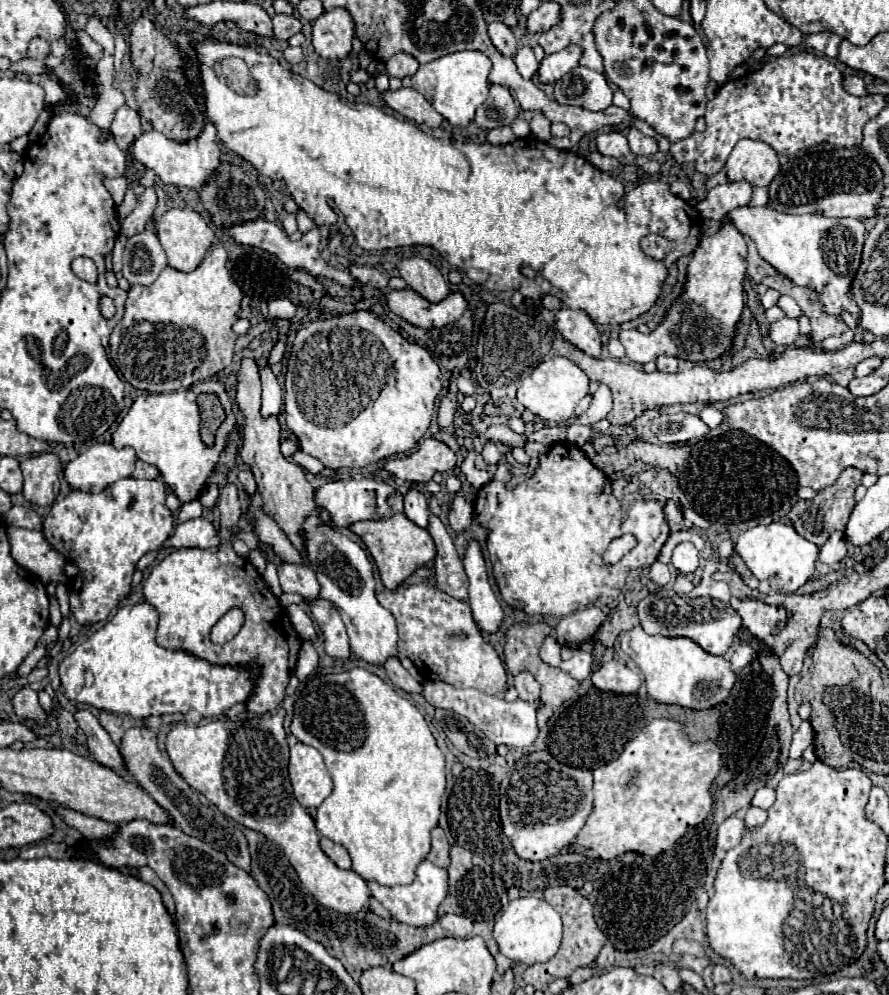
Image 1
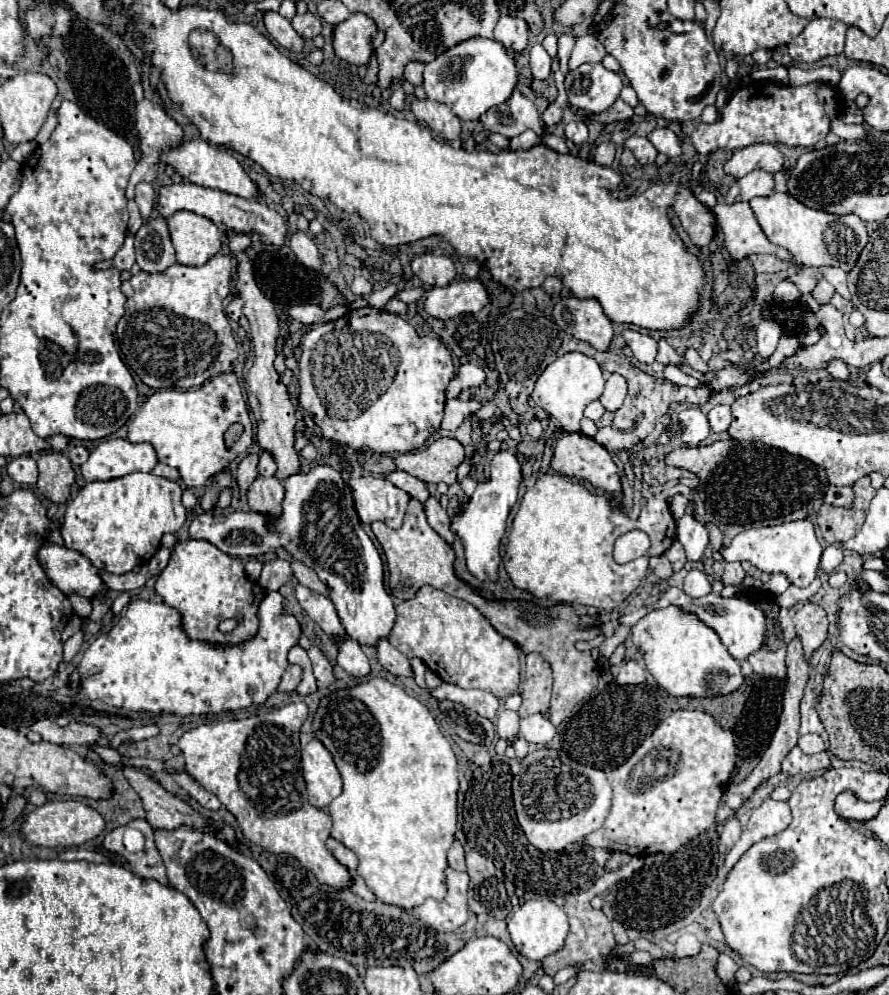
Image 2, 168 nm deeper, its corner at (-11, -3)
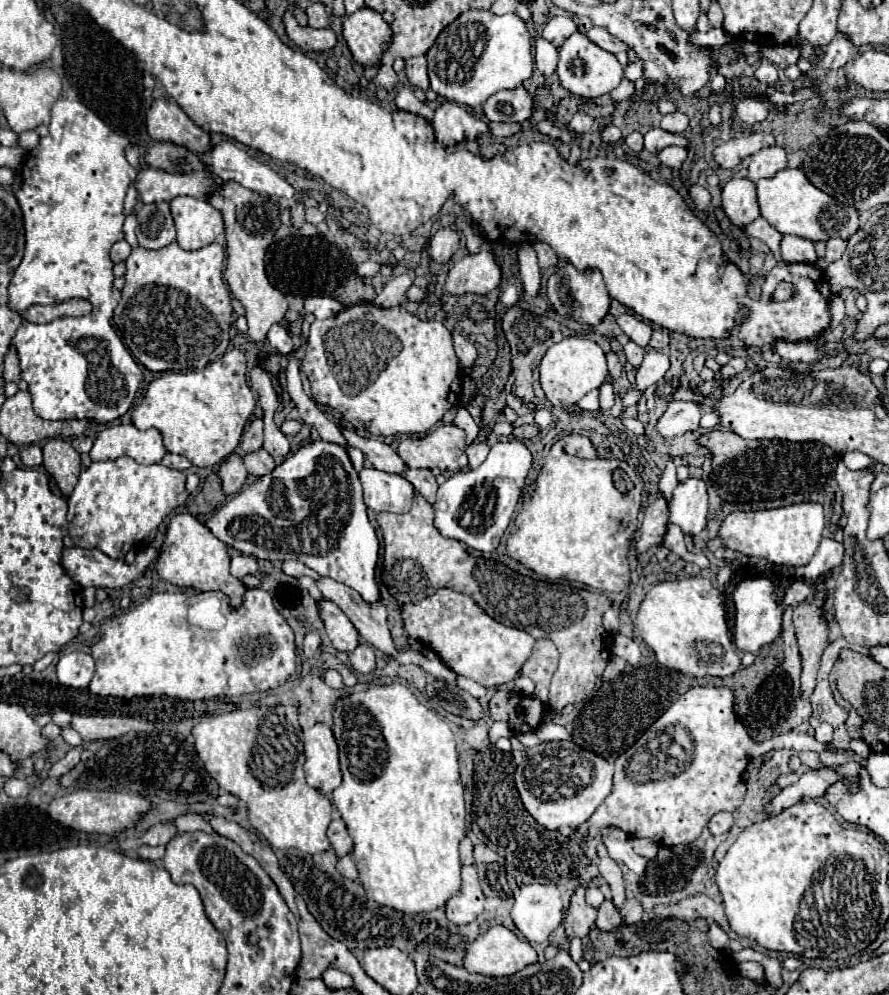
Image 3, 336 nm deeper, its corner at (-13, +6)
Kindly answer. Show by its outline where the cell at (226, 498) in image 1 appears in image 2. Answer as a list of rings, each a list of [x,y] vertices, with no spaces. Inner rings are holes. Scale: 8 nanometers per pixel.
[[[249,453],[237,467],[237,483],[241,493],[247,493],[247,487],[255,481],[257,475],[257,463],[259,463],[259,455],[257,453]]]

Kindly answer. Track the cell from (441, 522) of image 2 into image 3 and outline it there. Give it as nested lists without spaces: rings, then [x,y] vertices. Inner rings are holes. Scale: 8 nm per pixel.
[[[405,468],[403,476],[415,486],[415,490],[417,490],[429,504],[435,502],[437,482],[435,482],[435,476],[431,474],[431,470],[411,470],[411,468]]]

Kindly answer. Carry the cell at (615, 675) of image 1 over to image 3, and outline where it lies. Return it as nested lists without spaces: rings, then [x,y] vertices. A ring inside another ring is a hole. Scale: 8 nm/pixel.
[[[621,634],[613,636],[613,654],[621,656],[623,660],[627,660],[633,666],[637,666],[639,660],[641,660],[639,644],[635,644],[635,640],[631,640],[627,636],[621,636]]]

